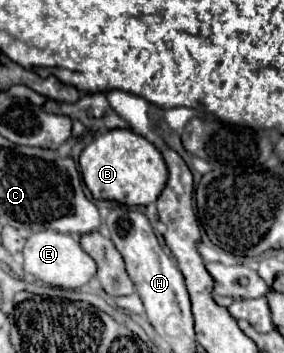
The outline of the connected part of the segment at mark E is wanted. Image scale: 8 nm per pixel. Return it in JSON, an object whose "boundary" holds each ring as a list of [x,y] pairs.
{"boundary":[[[38,231],[30,235],[24,245],[24,271],[52,287],[80,289],[96,275],[96,263],[88,253],[82,251],[80,243],[72,235],[54,233],[54,231]]]}

